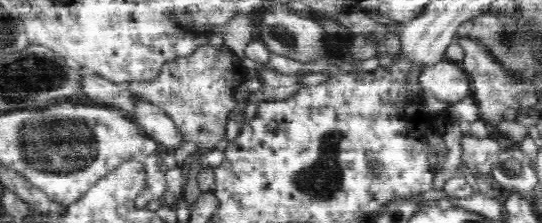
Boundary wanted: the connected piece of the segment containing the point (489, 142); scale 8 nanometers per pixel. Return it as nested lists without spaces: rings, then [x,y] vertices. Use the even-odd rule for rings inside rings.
[[[495,134],[485,138],[464,135],[460,146],[461,159],[470,171],[478,171],[486,175],[489,175],[493,169],[502,151]]]

